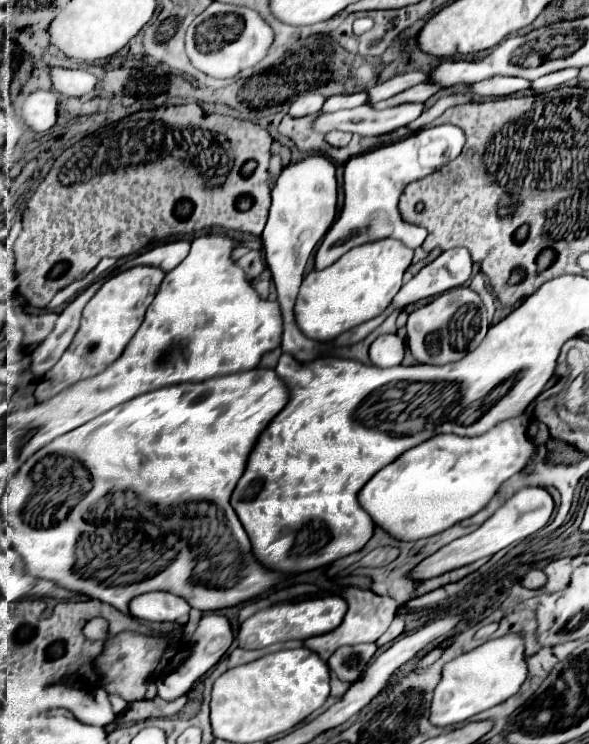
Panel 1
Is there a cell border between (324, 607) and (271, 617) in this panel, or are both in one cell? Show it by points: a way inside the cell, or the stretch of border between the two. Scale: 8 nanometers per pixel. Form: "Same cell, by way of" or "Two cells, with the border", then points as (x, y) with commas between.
Same cell, by way of (309, 605)

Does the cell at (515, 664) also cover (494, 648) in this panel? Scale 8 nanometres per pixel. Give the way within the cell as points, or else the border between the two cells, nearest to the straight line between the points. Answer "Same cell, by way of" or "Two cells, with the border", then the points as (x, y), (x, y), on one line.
Same cell, by way of (506, 657)

